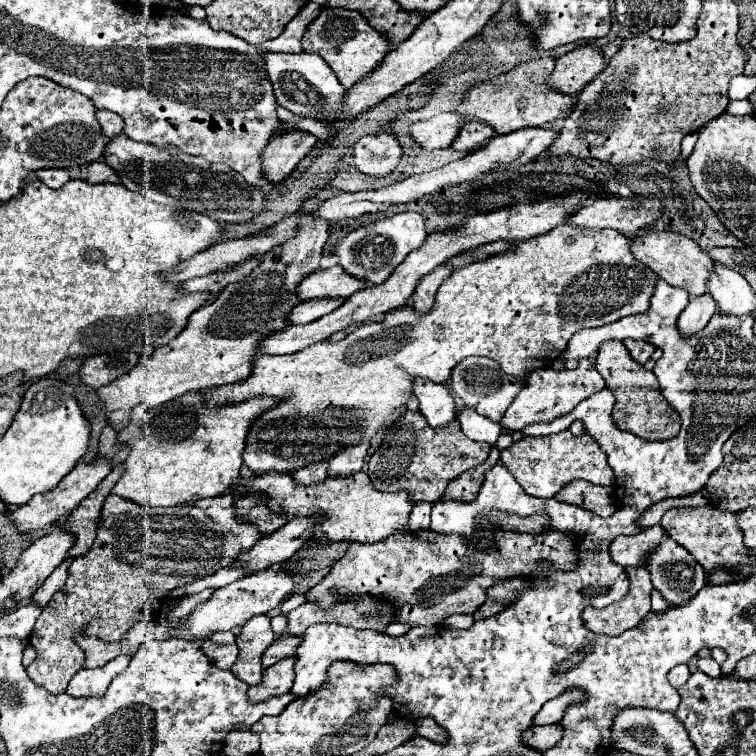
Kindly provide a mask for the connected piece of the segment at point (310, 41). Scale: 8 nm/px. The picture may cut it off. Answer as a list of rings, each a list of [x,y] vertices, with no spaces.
[[[323,8],[303,36],[303,50],[319,54],[331,66],[331,70],[337,74],[339,82],[347,90],[351,90],[375,68],[379,68],[387,52],[391,52],[391,46],[393,44],[389,36],[385,32],[375,30],[365,16],[359,16],[359,12],[343,8]]]

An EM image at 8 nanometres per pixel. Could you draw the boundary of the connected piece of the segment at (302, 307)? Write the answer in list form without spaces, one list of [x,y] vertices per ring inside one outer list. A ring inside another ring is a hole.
[[[315,298],[315,300],[307,300],[303,304],[299,304],[299,308],[295,308],[295,312],[291,312],[291,322],[293,324],[309,324],[333,310],[337,310],[339,306],[343,306],[343,298]]]

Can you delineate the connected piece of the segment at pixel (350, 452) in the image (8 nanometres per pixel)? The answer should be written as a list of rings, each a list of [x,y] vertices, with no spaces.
[[[363,440],[363,444],[355,444],[355,448],[345,448],[343,452],[339,452],[339,456],[335,456],[335,460],[329,460],[329,476],[347,478],[355,472],[361,472],[367,450],[369,450],[369,444],[367,444],[367,440]]]

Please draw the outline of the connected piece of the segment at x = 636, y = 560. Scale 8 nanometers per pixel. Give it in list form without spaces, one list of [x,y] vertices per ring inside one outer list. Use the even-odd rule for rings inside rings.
[[[663,526],[643,528],[639,536],[617,536],[611,542],[611,558],[617,564],[645,568],[651,550],[655,550],[665,538],[669,538]]]

